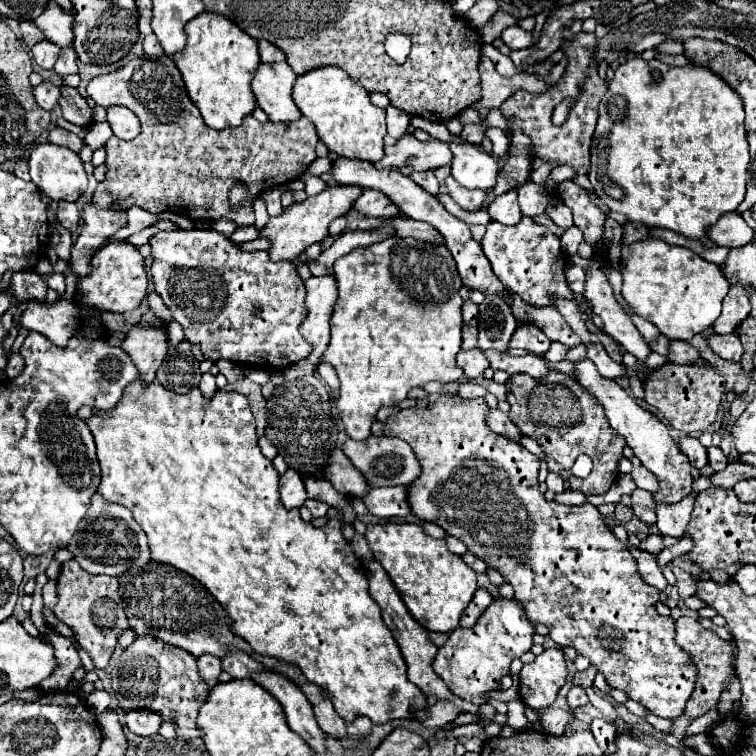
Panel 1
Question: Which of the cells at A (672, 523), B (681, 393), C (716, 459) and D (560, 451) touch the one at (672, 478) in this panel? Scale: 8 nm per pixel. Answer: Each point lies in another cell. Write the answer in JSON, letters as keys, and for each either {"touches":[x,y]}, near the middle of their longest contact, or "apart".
{"A":{"touches":[674,503]},"B":{"touches":[665,421]},"C":"apart","D":{"touches":[602,407]}}

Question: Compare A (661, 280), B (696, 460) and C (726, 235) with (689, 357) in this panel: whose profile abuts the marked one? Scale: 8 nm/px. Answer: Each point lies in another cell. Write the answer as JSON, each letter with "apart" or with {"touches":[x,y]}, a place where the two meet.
{"A":{"touches":[680,339]},"B":"apart","C":"apart"}

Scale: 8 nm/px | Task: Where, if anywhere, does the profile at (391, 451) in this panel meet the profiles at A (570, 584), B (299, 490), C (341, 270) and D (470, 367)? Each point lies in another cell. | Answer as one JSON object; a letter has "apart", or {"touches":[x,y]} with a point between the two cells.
{"A":{"touches":[413,450]},"B":"apart","C":{"touches":[360,440]},"D":"apart"}

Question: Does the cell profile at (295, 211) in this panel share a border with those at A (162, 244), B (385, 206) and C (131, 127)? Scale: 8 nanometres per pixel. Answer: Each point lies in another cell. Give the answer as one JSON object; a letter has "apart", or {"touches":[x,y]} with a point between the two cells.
{"A":{"touches":[276,260]},"B":{"touches":[356,198]},"C":"apart"}

